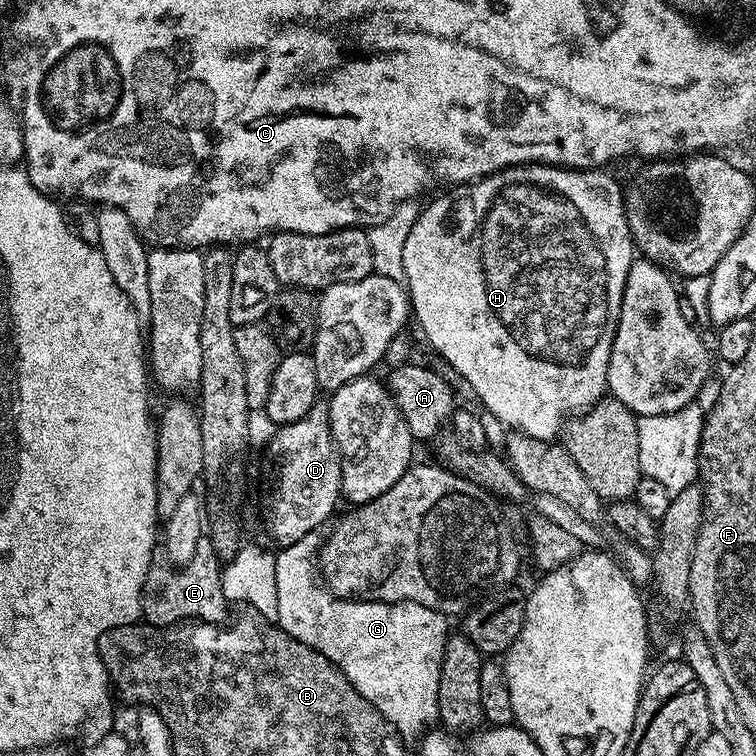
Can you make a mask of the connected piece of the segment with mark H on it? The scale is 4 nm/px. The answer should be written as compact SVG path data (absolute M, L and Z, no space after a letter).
M516 164L513 168L503 168L501 172L495 172L489 176L484 176L480 180L474 180L470 184L461 184L455 189L453 196L440 196L433 204L425 203L423 205L420 217L414 222L413 229L407 235L406 246L403 247L403 265L405 267L404 284L408 289L408 299L410 301L411 311L414 313L414 320L420 323L422 331L428 335L428 340L432 343L432 348L441 356L443 363L454 369L462 378L472 385L472 395L478 401L481 400L482 408L494 414L494 417L501 420L508 430L524 432L530 438L538 438L539 440L555 441L561 435L562 429L569 418L575 417L577 414L583 414L589 408L593 408L599 400L605 399L608 392L608 363L610 362L610 350L614 342L614 334L618 326L618 318L620 317L620 307L622 306L622 294L626 286L626 274L630 270L634 259L634 245L632 243L632 235L628 229L626 222L626 214L624 213L624 192L622 184L615 180L608 173L608 170L598 168L559 168L557 164Z

